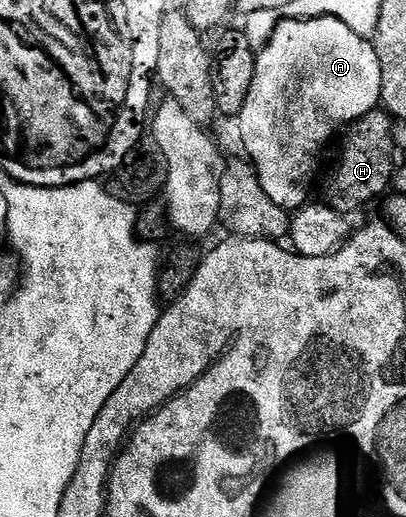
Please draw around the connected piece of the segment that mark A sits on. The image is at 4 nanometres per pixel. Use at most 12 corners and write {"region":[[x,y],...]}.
{"region":[[283,21],[236,118],[281,209],[334,136],[379,108],[373,40]]}

